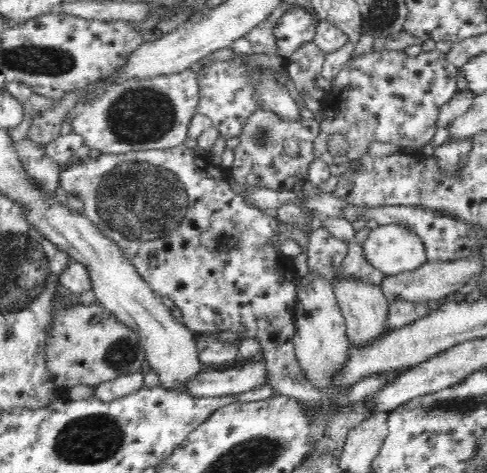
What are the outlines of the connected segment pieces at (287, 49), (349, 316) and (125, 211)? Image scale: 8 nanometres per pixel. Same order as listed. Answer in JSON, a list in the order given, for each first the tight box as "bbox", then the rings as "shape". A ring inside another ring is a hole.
[{"bbox":[274,6,319,67],"shape":[[[294,6],[287,11],[274,26],[276,39],[276,56],[280,56],[286,67],[287,60],[303,45],[313,42],[319,16],[312,14],[302,6]]]},{"bbox":[332,277,392,348],"shape":[[[336,277],[332,285],[337,303],[345,318],[346,333],[355,348],[366,348],[366,346],[370,346],[372,342],[376,342],[378,338],[382,338],[390,332],[392,329],[388,325],[390,302],[388,302],[388,298],[380,288],[380,284],[372,285],[354,278],[340,278],[340,280],[337,280]]]},{"bbox":[59,143,323,403],"shape":[[[184,143],[180,146],[174,146],[172,149],[164,150],[144,150],[130,151],[124,154],[104,154],[97,158],[90,157],[87,162],[76,161],[66,170],[59,172],[60,188],[64,190],[67,196],[76,196],[84,204],[81,212],[87,220],[91,222],[105,236],[113,240],[119,246],[119,249],[125,253],[126,259],[132,262],[132,265],[138,269],[140,275],[146,282],[150,283],[152,289],[159,296],[168,296],[174,301],[175,306],[180,308],[182,314],[182,323],[196,334],[214,333],[218,331],[232,331],[239,334],[242,339],[256,339],[260,343],[261,357],[266,361],[268,367],[268,382],[274,391],[280,394],[300,399],[304,403],[315,403],[319,401],[323,394],[317,388],[313,388],[310,381],[303,376],[294,346],[294,334],[296,334],[296,302],[297,302],[297,282],[301,277],[301,269],[295,263],[295,260],[283,259],[281,252],[275,250],[274,244],[278,241],[278,226],[280,225],[277,217],[267,215],[265,210],[260,210],[254,205],[249,205],[242,196],[232,191],[232,186],[228,182],[227,169],[221,165],[214,164],[210,158],[198,149],[186,147]]]}]

